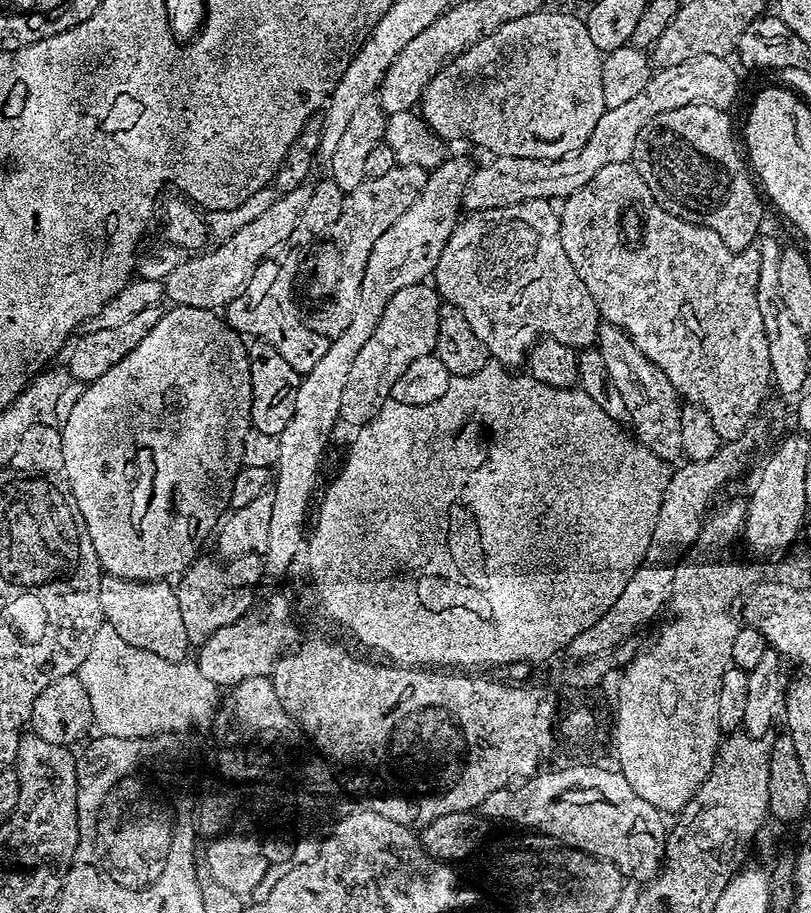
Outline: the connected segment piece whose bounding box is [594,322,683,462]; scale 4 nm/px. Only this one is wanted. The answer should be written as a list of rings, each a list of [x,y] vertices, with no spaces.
[[[601,323],[594,347],[602,354],[606,371],[610,373],[616,389],[622,393],[626,410],[630,410],[630,428],[635,439],[646,446],[646,450],[658,454],[658,458],[669,462],[679,461],[683,457],[680,413],[682,397],[674,390],[674,386],[670,386],[670,378],[666,378],[666,374],[662,374],[662,370],[658,370],[658,366],[654,366],[654,362],[650,362],[650,358],[646,358],[638,346],[634,346],[626,330],[618,326]]]

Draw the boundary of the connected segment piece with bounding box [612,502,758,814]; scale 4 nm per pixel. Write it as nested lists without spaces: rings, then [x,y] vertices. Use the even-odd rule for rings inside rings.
[[[732,502],[716,510],[705,519],[699,538],[676,568],[670,601],[672,621],[661,626],[645,652],[637,651],[636,657],[623,665],[620,685],[616,688],[616,721],[612,724],[615,767],[630,782],[634,793],[664,814],[676,814],[685,808],[714,766],[716,747],[722,739],[716,717],[718,686],[722,674],[732,664],[734,638],[742,627],[742,597],[758,583],[754,565],[732,560],[732,547],[736,540],[738,544],[744,531],[745,505]]]

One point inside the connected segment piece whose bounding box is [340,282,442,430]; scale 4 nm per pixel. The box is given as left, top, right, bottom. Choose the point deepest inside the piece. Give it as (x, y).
(408, 329)

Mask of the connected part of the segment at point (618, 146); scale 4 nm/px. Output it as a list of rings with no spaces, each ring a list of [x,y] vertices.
[[[706,54],[702,58],[690,58],[690,62],[682,62],[678,66],[653,71],[646,86],[642,86],[642,91],[635,98],[629,98],[622,106],[604,109],[602,118],[598,118],[598,126],[594,126],[594,134],[586,138],[586,146],[577,152],[571,152],[569,156],[557,160],[509,156],[489,159],[489,164],[484,164],[481,168],[479,165],[473,171],[464,191],[463,207],[469,213],[474,213],[498,206],[514,206],[527,200],[563,201],[574,194],[574,190],[582,190],[582,186],[586,186],[586,182],[590,182],[590,178],[594,178],[602,166],[629,163],[638,130],[642,130],[644,123],[654,118],[654,114],[678,110],[678,106],[691,104],[709,104],[715,108],[731,109],[731,104],[740,92],[740,80],[730,61],[722,56]]]

